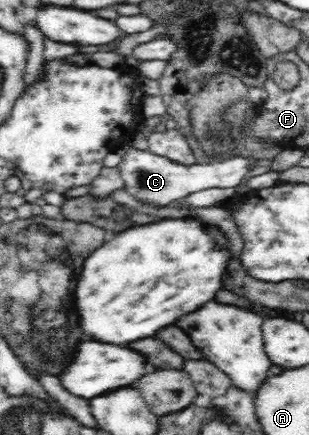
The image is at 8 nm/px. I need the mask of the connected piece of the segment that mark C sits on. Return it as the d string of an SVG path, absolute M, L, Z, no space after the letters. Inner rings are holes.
M129 145L125 146L122 152L123 158L117 167L125 182L123 188L139 202L157 203L166 208L172 207L173 202L199 190L239 186L241 180L251 172L251 168L257 166L257 158L253 156L233 156L233 158L212 163L196 162L191 166L183 166L156 156L149 150L137 150Z

